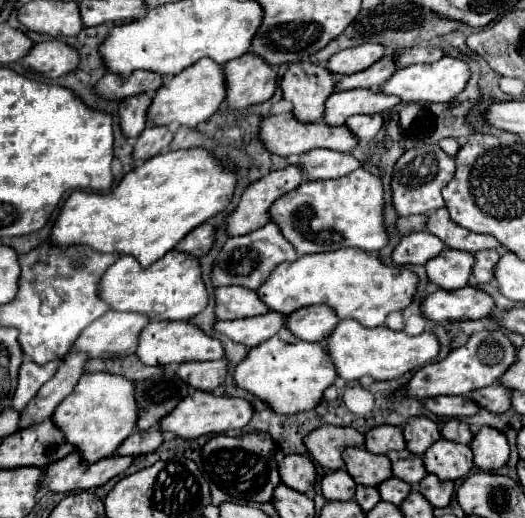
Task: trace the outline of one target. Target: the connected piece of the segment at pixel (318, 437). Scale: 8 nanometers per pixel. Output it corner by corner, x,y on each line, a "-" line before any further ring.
335,424
319,426
317,430
305,436
305,446
315,462
319,462
327,470
343,468
341,452
347,446
363,446
363,434
355,428
341,428

